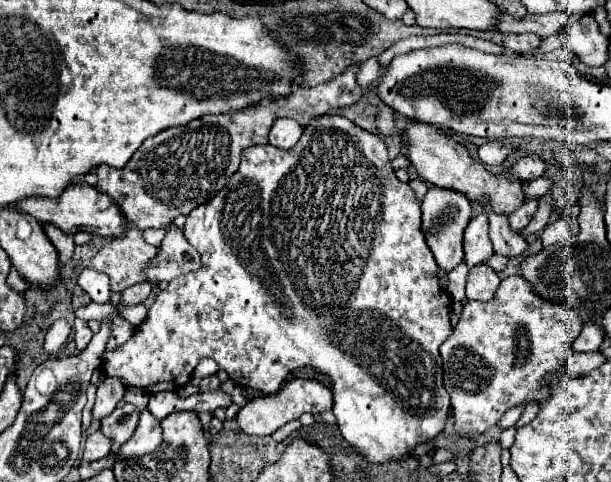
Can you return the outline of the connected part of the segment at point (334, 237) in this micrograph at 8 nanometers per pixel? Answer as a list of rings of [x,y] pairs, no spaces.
[[[315,118],[305,130],[299,142],[291,150],[281,150],[271,144],[245,148],[241,154],[241,166],[237,174],[225,184],[221,194],[215,194],[209,202],[193,208],[187,214],[185,238],[201,254],[203,266],[197,272],[183,274],[169,282],[165,290],[159,292],[155,304],[149,308],[147,318],[141,322],[139,332],[131,336],[129,342],[105,354],[103,370],[107,376],[119,376],[127,386],[137,386],[149,394],[163,390],[179,390],[191,380],[195,366],[203,358],[211,358],[223,368],[229,378],[239,386],[249,386],[253,390],[273,394],[279,390],[279,384],[287,378],[293,368],[311,366],[317,372],[323,372],[331,378],[333,390],[333,414],[341,436],[371,462],[387,462],[389,458],[405,458],[409,450],[421,442],[429,442],[443,428],[449,414],[449,394],[443,388],[443,370],[439,346],[449,338],[453,326],[449,322],[451,298],[441,290],[437,278],[437,262],[431,250],[425,244],[421,234],[421,208],[409,184],[397,180],[391,160],[387,156],[387,146],[377,134],[371,134],[355,126],[347,118]]]

